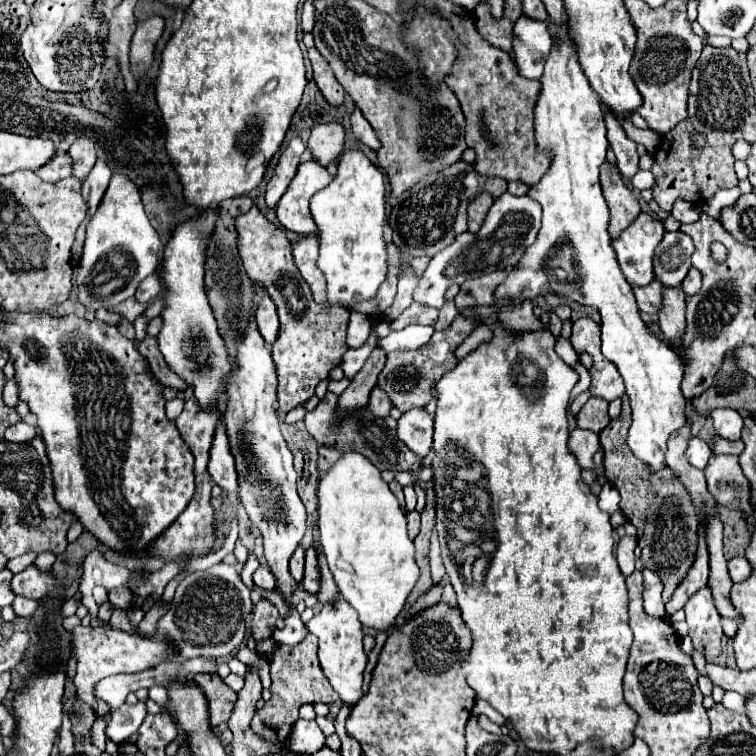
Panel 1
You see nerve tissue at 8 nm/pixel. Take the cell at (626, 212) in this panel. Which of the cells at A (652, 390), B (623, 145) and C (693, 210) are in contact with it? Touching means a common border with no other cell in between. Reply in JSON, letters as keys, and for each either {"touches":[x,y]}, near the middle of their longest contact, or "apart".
{"A":{"touches":[605,199]},"B":{"touches":[619,172]},"C":"apart"}

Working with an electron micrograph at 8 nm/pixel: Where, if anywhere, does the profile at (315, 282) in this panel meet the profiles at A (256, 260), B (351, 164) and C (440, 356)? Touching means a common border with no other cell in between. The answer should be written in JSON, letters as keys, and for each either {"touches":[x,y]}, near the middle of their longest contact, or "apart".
{"A":{"touches":[304,279]},"B":{"touches":[320,269]},"C":"apart"}

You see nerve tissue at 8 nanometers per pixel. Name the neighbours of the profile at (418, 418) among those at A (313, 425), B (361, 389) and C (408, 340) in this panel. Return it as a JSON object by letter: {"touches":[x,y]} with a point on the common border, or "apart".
{"A":{"touches":[406,444]},"B":"apart","C":"apart"}

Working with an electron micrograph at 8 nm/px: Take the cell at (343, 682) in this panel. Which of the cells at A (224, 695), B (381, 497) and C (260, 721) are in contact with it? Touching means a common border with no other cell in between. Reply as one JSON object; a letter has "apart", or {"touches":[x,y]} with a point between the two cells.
{"A":"apart","B":{"touches":[352,607]},"C":{"touches":[320,665]}}

